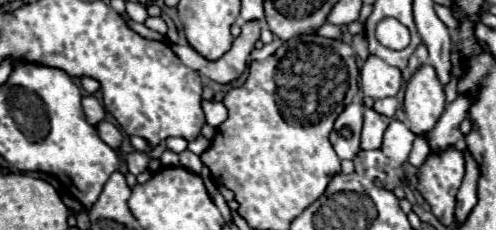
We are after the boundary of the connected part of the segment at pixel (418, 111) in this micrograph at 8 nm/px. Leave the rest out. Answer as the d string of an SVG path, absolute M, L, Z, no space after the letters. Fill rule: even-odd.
M423 65L405 87L405 113L415 135L429 135L445 109L443 85L433 67Z

